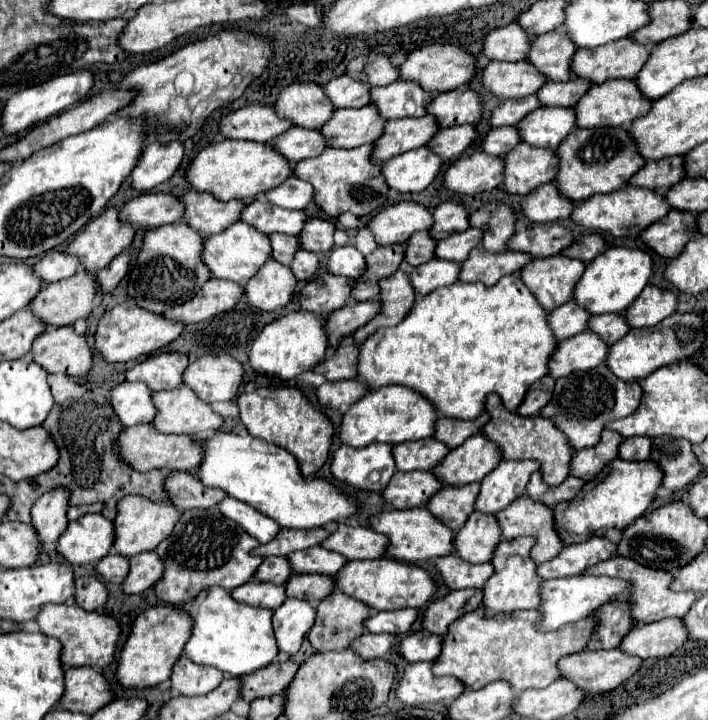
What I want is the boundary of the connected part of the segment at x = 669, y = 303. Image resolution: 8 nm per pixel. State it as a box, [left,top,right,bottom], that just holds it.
[626,285,678,329]

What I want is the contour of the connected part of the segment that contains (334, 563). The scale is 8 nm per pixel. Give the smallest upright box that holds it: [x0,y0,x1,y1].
[288,547,348,575]

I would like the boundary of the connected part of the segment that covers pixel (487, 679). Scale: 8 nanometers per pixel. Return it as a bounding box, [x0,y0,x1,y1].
[434,607,598,691]

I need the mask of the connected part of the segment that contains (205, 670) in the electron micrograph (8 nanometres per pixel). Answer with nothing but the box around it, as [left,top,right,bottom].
[170,655,222,695]

